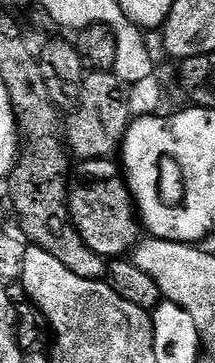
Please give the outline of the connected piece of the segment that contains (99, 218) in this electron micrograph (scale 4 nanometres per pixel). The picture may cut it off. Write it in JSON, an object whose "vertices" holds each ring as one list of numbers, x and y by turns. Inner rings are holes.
{"vertices":[[105,159,103,161,85,161,79,167,80,170,75,170,74,173,74,184,71,186,68,195,68,210,72,216,72,222,74,227,78,231,78,235,82,235,82,243,86,243,86,247,90,247,90,251,94,251,98,256,105,259,120,259,125,255,131,254,132,250,136,248,136,242,141,240,142,237,142,222,138,216,138,210,136,208,136,203,132,199,132,193,128,190,128,182,125,181,124,175,119,164,115,165,115,160]]}

